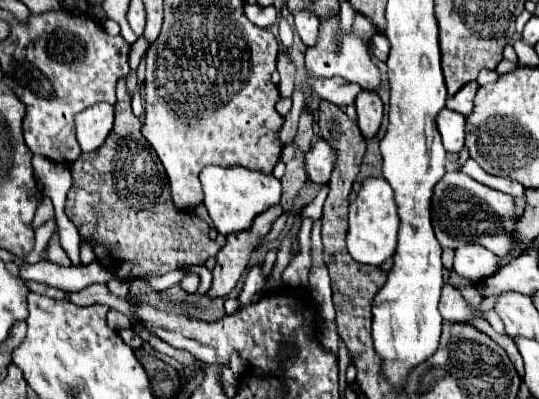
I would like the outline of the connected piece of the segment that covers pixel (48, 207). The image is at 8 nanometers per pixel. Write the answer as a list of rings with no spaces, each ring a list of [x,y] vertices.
[[[42,198],[38,210],[36,210],[36,218],[34,218],[34,228],[38,228],[40,224],[44,224],[46,220],[50,220],[54,216],[54,208],[52,208],[52,200],[50,198]]]

